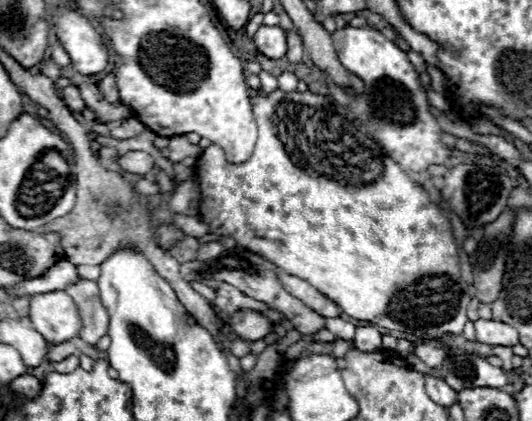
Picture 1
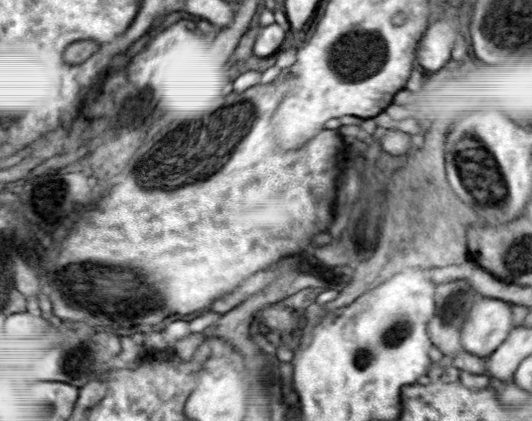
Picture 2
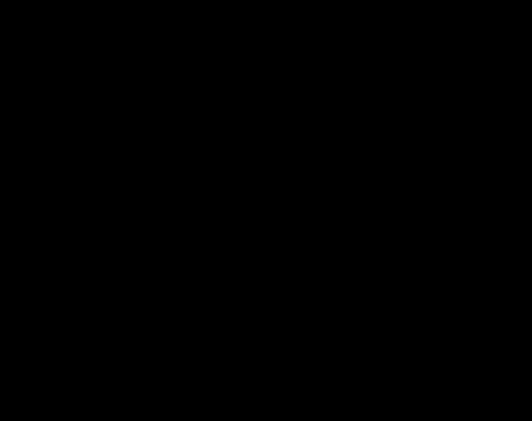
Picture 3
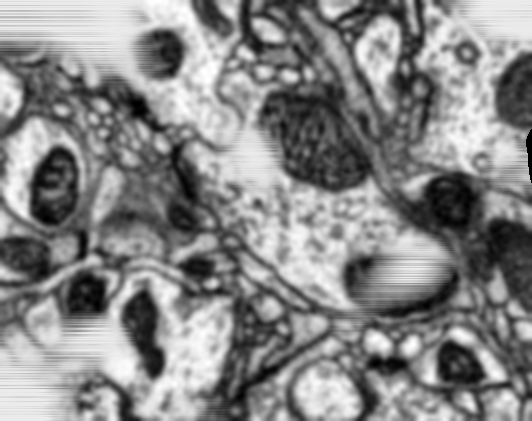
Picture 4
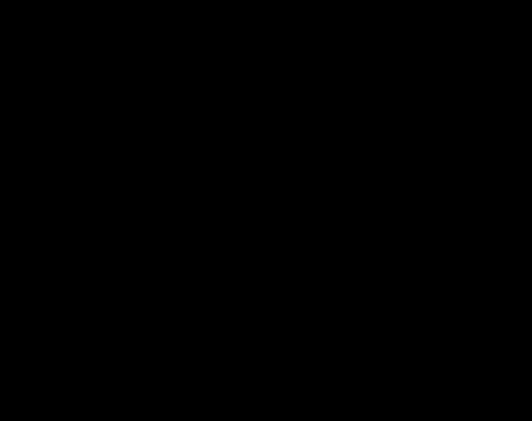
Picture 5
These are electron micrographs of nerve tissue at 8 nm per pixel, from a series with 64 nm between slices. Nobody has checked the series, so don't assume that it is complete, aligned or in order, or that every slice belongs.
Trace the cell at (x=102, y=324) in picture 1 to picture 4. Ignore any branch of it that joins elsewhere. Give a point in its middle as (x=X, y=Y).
(x=84, y=299)

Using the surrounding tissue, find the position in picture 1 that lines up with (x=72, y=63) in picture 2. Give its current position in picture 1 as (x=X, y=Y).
(x=462, y=60)

